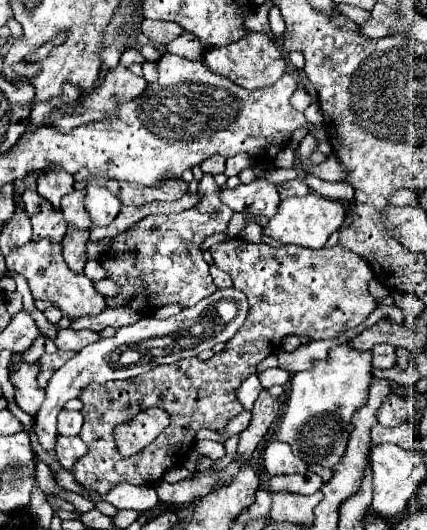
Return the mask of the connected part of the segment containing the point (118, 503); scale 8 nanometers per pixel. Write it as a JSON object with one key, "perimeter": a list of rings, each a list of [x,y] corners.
{"perimeter":[[[117,484],[109,494],[99,496],[93,490],[87,490],[91,498],[103,500],[113,504],[117,510],[137,510],[137,512],[147,512],[153,506],[157,506],[157,492],[153,486],[133,486],[133,484]]]}

